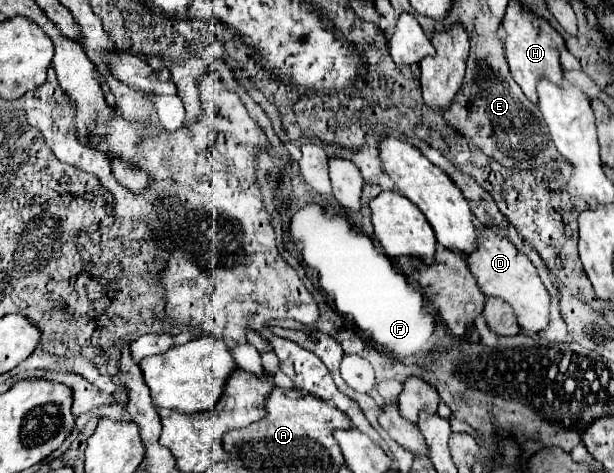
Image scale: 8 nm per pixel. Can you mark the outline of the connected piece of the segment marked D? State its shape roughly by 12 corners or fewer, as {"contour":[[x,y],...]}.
{"contour":[[491,228],[467,254],[485,296],[521,328],[549,324],[549,294],[529,258]]}

